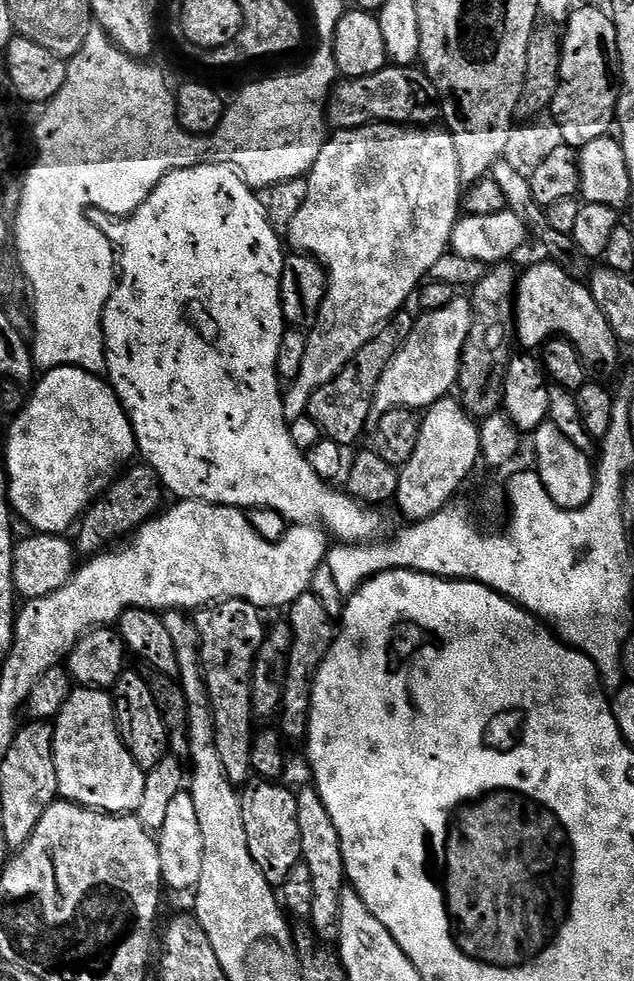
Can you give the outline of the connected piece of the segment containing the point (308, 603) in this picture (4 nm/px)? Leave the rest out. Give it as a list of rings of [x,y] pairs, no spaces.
[[[306,591],[293,604],[287,605],[286,622],[292,628],[292,645],[290,646],[290,662],[286,670],[286,686],[280,703],[278,728],[285,741],[303,741],[308,735],[308,719],[312,705],[312,684],[316,681],[316,672],[332,649],[332,641],[336,639],[337,625],[312,591]]]

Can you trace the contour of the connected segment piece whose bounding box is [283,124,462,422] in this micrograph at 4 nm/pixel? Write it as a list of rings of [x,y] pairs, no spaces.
[[[367,124],[364,128],[349,128],[337,131],[325,139],[322,150],[306,179],[309,188],[306,193],[306,200],[287,228],[286,244],[293,253],[313,256],[324,267],[324,271],[328,273],[328,293],[322,302],[315,324],[307,333],[308,345],[306,346],[306,359],[302,362],[302,370],[298,370],[298,378],[291,381],[283,393],[284,419],[289,422],[294,418],[305,415],[310,406],[312,395],[322,385],[330,382],[338,375],[342,366],[346,366],[346,362],[350,362],[350,358],[354,358],[354,354],[358,354],[358,350],[362,350],[362,346],[366,346],[366,342],[370,342],[378,335],[380,329],[407,305],[404,303],[411,296],[413,299],[414,293],[425,283],[426,277],[431,273],[434,262],[438,262],[438,258],[442,258],[445,252],[449,251],[452,231],[462,215],[462,185],[460,171],[458,170],[458,153],[454,151],[454,142],[450,133],[436,126],[423,128],[398,124]]]

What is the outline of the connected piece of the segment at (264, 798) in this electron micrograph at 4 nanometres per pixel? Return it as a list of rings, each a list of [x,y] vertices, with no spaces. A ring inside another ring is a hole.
[[[249,779],[240,792],[242,802],[242,823],[246,825],[246,846],[250,846],[250,858],[254,858],[258,870],[266,877],[266,882],[273,886],[282,886],[286,878],[294,870],[294,866],[301,864],[302,834],[298,834],[298,802],[293,789],[283,788],[283,783],[274,780]]]

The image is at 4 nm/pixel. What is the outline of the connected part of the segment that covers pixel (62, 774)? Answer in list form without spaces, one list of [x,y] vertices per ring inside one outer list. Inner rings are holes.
[[[77,687],[68,695],[68,701],[54,717],[54,766],[58,774],[58,796],[62,800],[73,800],[83,808],[94,808],[97,812],[113,814],[135,814],[142,806],[142,794],[146,790],[146,772],[134,762],[128,747],[120,737],[120,726],[116,722],[116,705],[113,697],[102,688]]]

